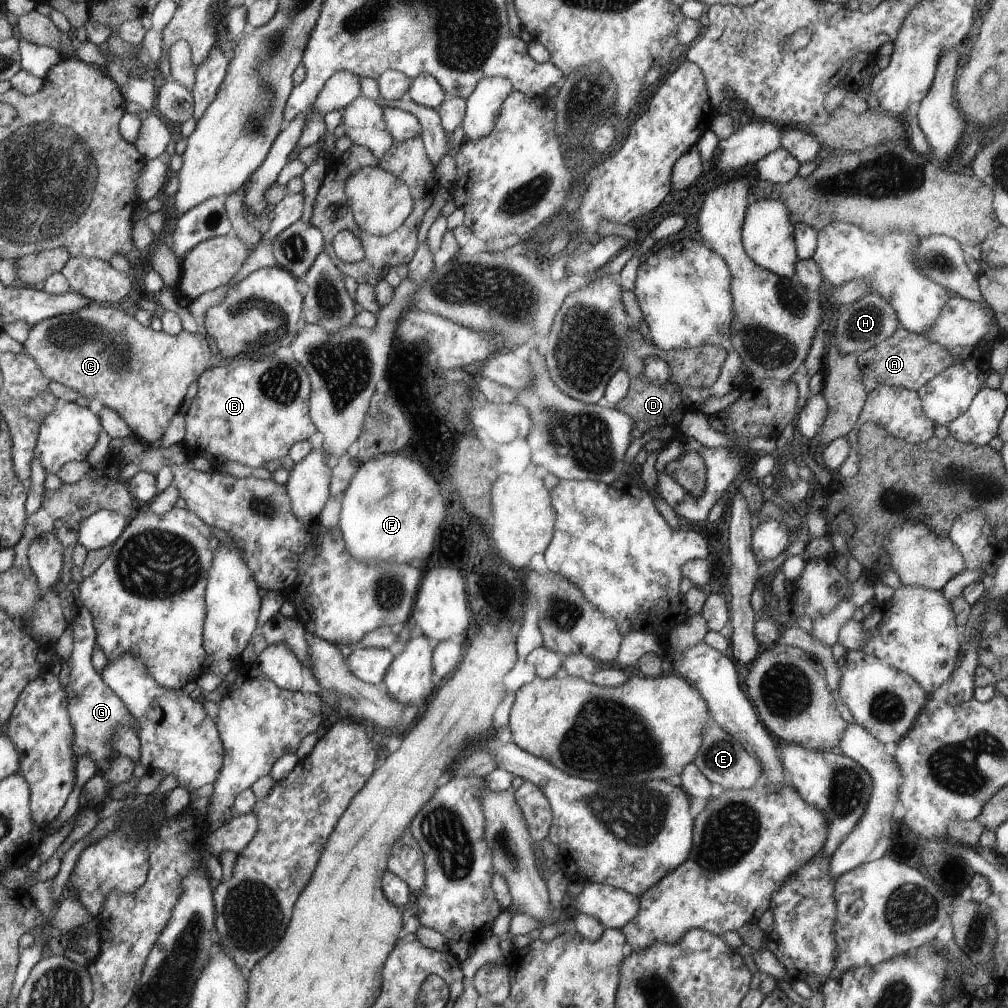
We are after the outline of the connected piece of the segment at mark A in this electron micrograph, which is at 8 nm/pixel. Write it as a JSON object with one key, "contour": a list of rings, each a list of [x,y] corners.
{"contour":[[[900,326],[890,338],[862,351],[857,356],[857,363],[861,370],[864,386],[868,391],[884,385],[894,385],[917,391],[924,383],[930,382],[946,367],[950,367],[952,363],[960,359],[962,359],[960,352],[947,350],[941,344],[929,341],[924,335],[908,332]]]}

